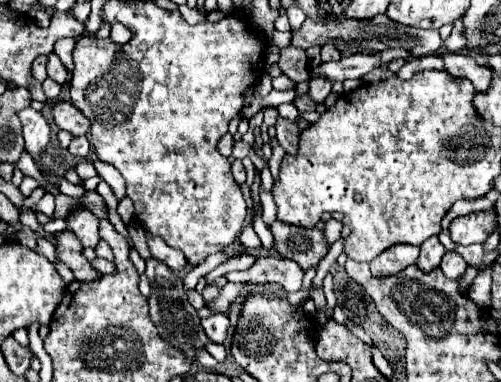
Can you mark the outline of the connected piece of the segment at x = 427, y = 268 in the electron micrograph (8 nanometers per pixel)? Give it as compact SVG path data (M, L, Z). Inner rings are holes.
M431 236L429 240L425 240L421 244L421 252L419 252L419 258L415 262L415 266L421 270L421 272L433 272L435 268L439 268L441 264L441 258L445 254L445 248L441 246L439 238L437 236Z

